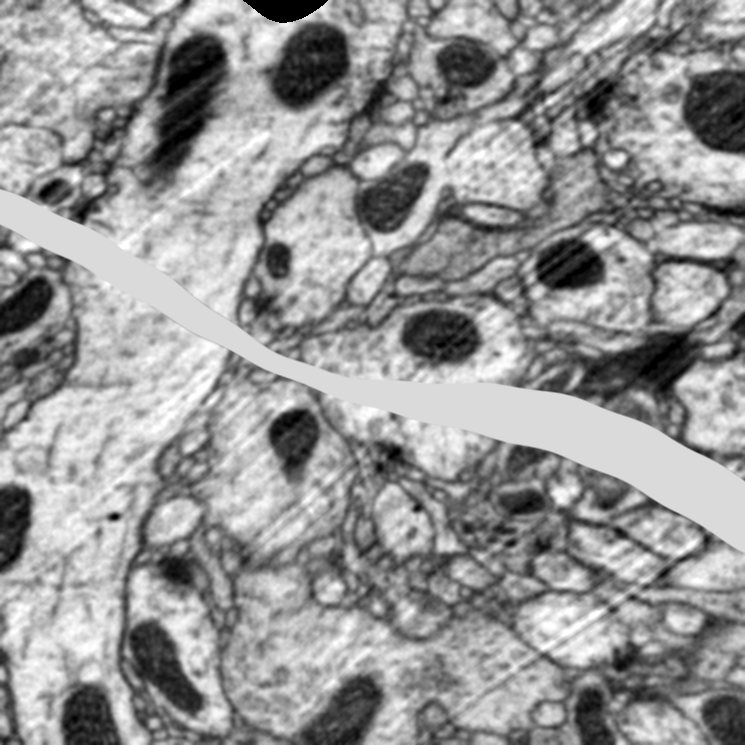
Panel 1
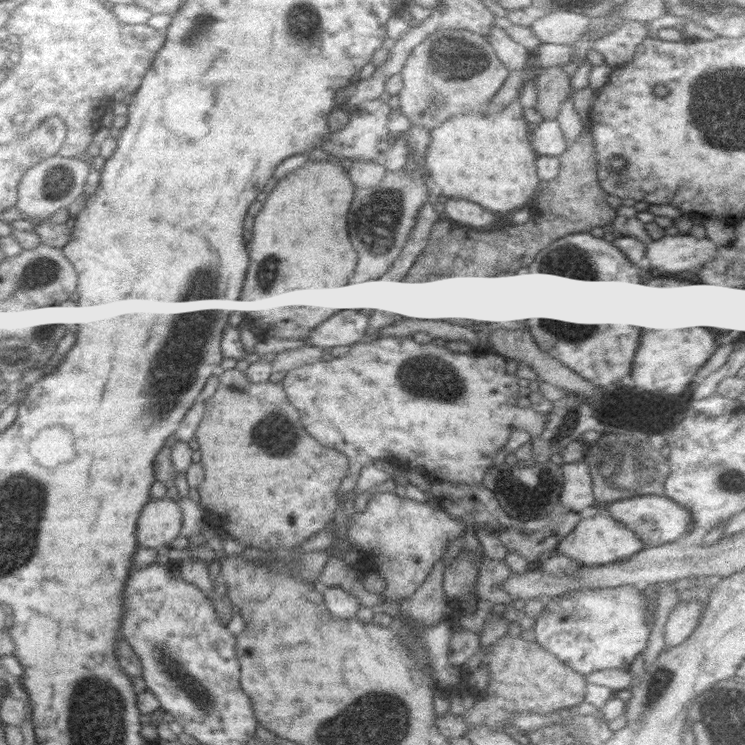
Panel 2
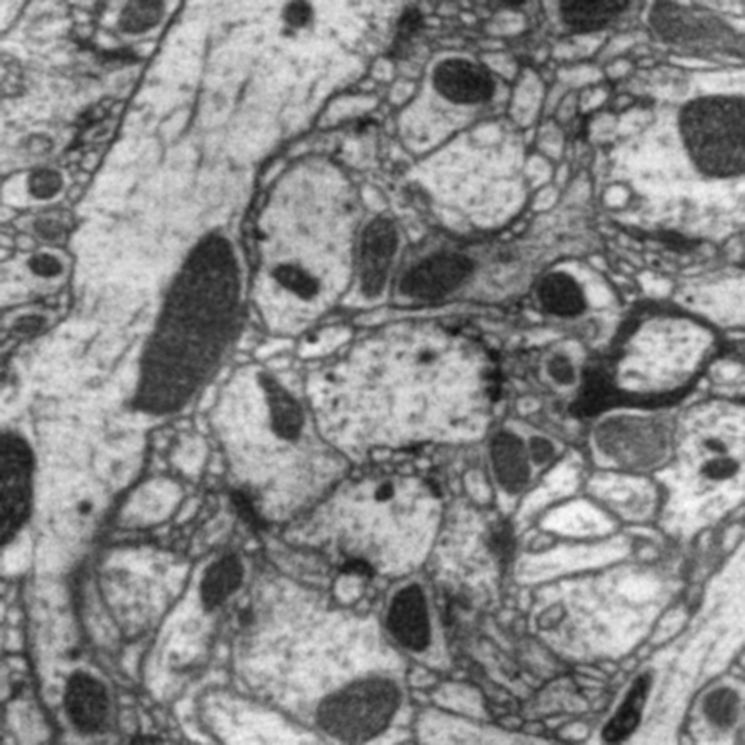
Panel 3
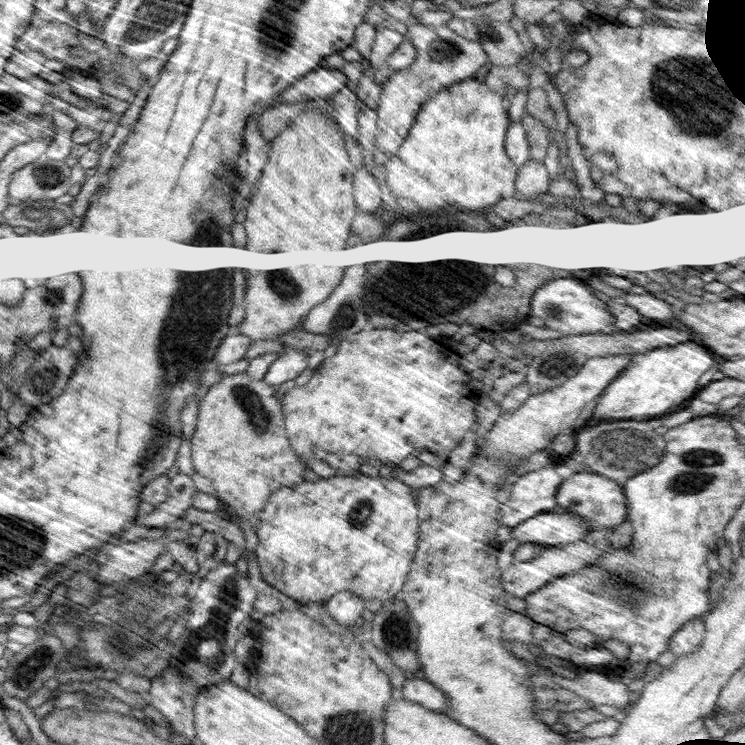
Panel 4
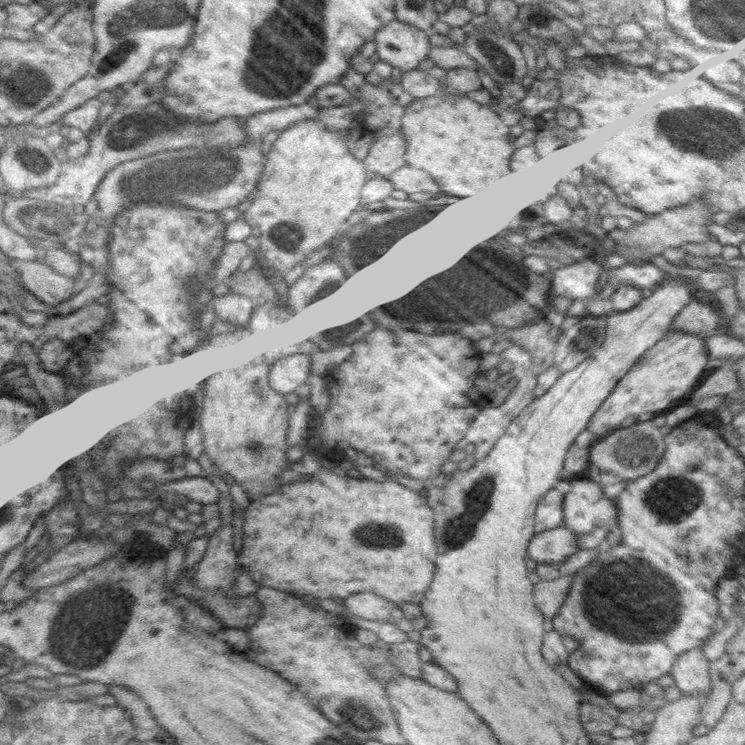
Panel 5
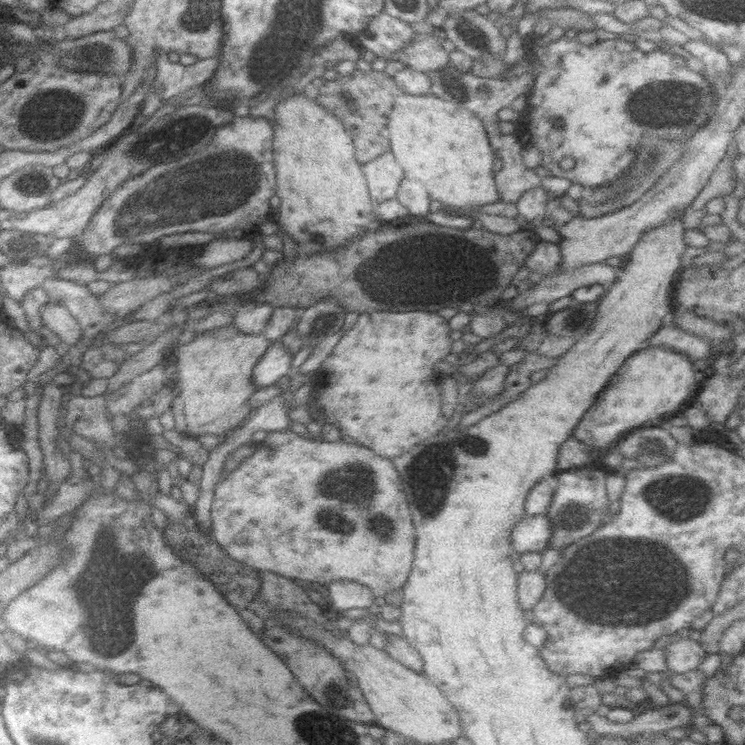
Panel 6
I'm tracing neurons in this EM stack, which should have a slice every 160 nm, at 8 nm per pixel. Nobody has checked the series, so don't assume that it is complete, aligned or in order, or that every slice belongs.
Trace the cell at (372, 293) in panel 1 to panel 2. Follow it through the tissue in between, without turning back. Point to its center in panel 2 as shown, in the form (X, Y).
(349, 326)

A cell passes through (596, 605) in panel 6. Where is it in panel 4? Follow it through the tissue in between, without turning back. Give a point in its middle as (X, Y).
(677, 509)

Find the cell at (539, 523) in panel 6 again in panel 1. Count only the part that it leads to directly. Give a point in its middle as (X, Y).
(602, 548)

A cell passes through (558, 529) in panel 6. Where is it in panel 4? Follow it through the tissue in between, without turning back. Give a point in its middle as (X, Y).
(586, 496)

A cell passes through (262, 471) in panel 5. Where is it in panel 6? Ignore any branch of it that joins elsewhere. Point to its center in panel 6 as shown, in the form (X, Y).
(213, 375)

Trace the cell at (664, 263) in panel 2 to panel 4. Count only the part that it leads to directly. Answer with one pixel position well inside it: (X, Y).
(652, 309)

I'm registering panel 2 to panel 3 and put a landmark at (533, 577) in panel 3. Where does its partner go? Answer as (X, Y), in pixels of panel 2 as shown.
(539, 603)

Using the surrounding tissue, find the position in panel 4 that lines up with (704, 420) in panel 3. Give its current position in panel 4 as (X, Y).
(696, 432)

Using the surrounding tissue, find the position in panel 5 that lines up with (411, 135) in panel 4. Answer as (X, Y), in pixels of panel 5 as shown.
(420, 149)

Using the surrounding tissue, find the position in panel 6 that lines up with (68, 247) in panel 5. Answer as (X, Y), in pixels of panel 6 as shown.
(60, 271)

